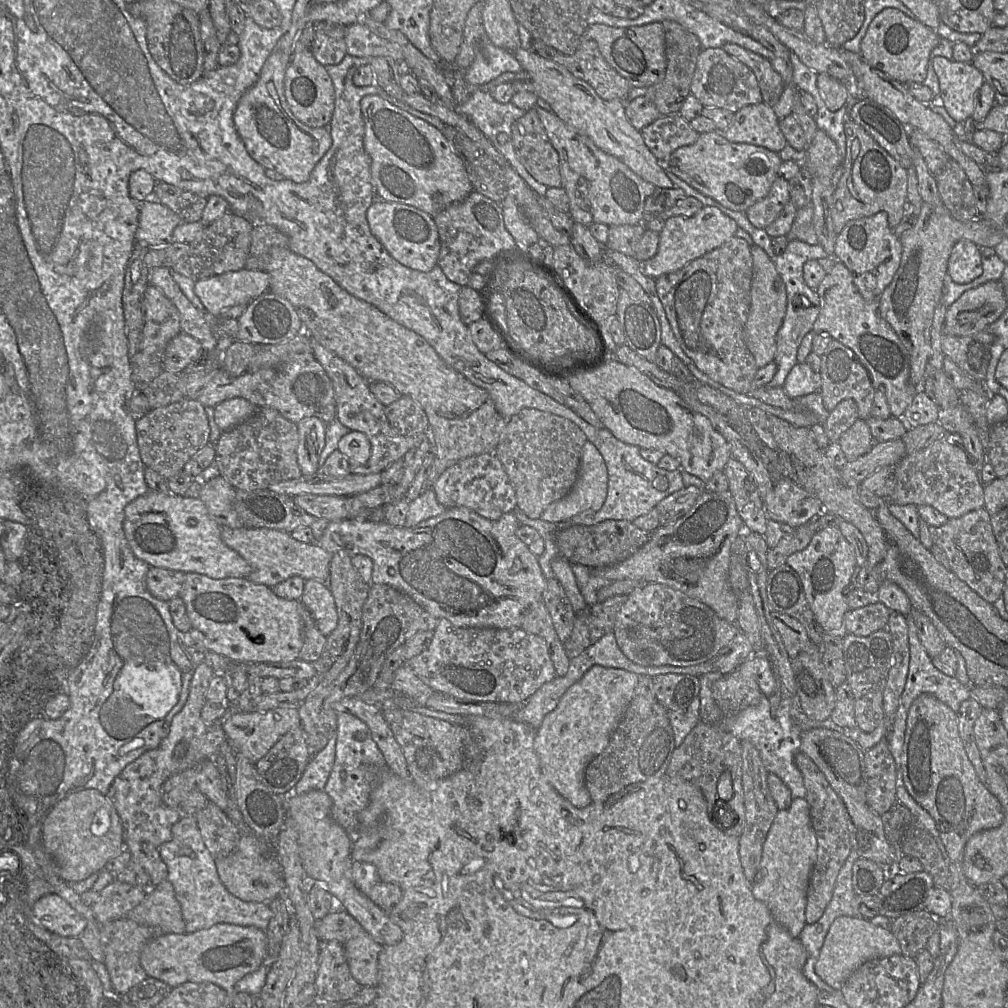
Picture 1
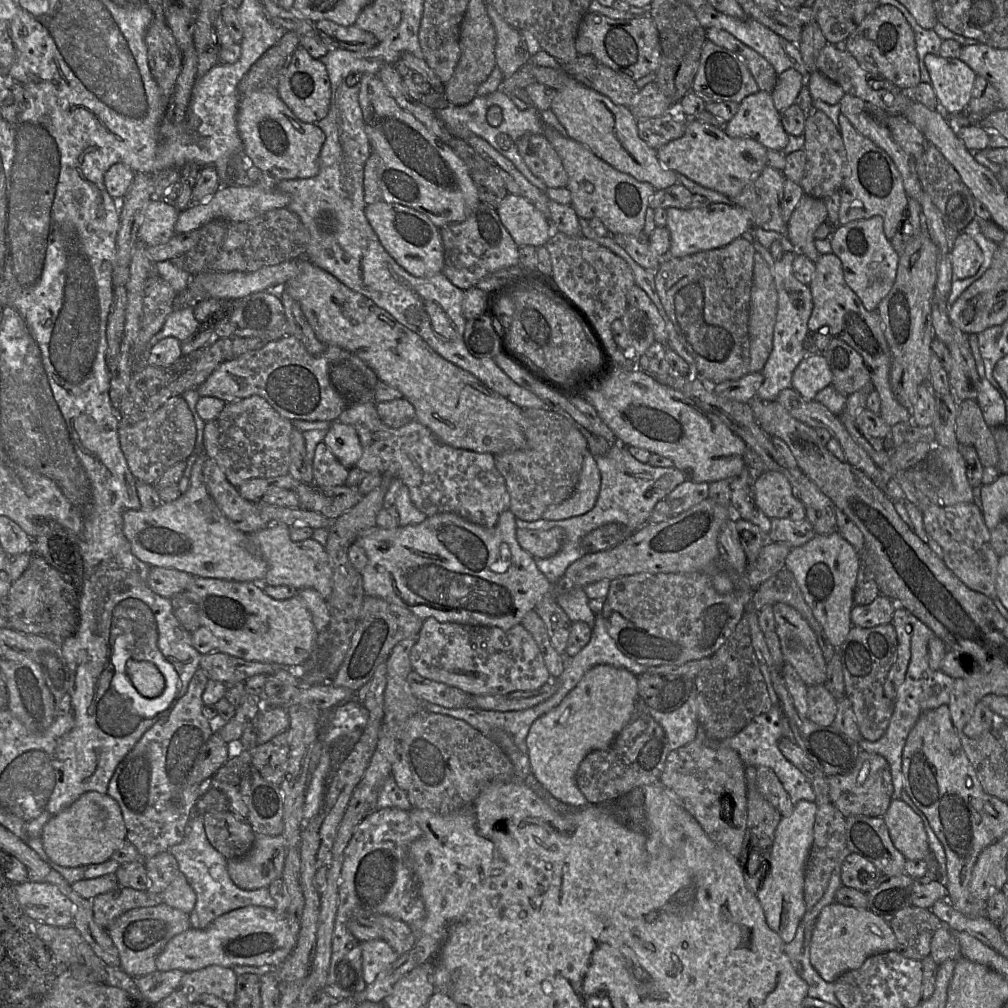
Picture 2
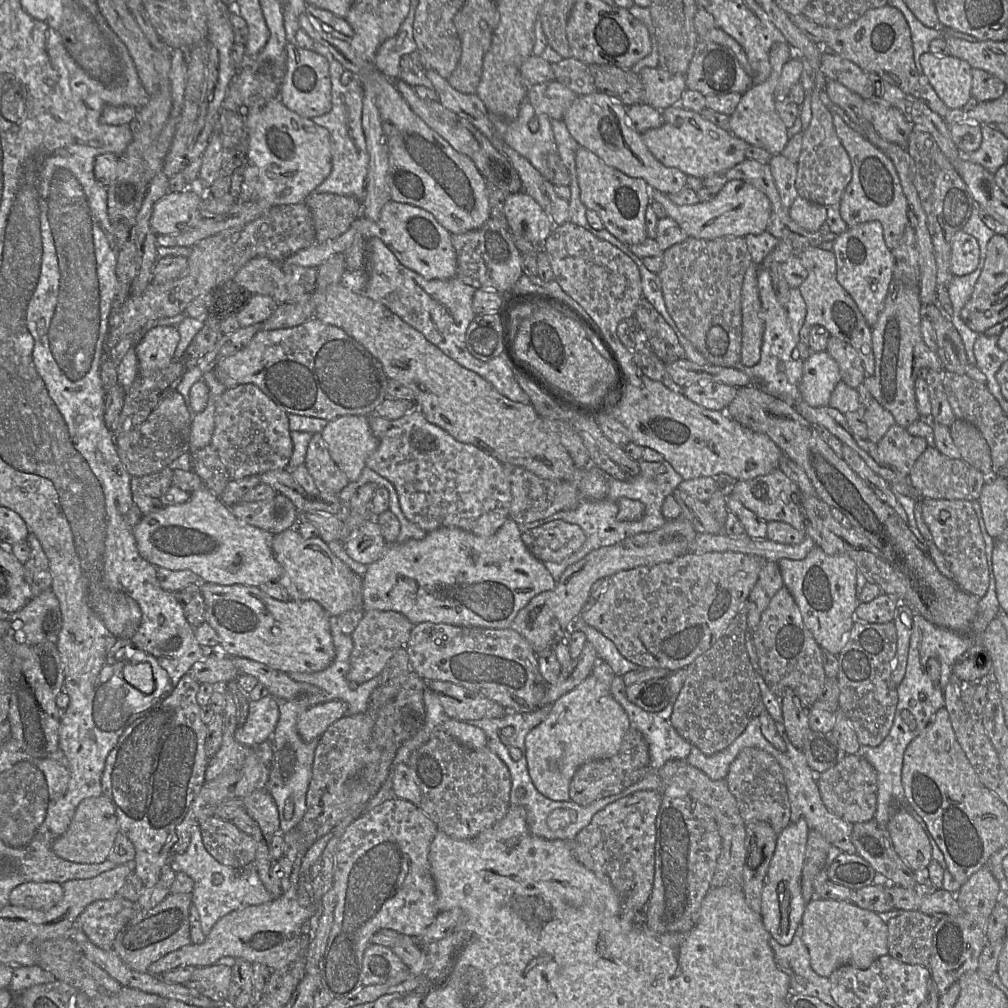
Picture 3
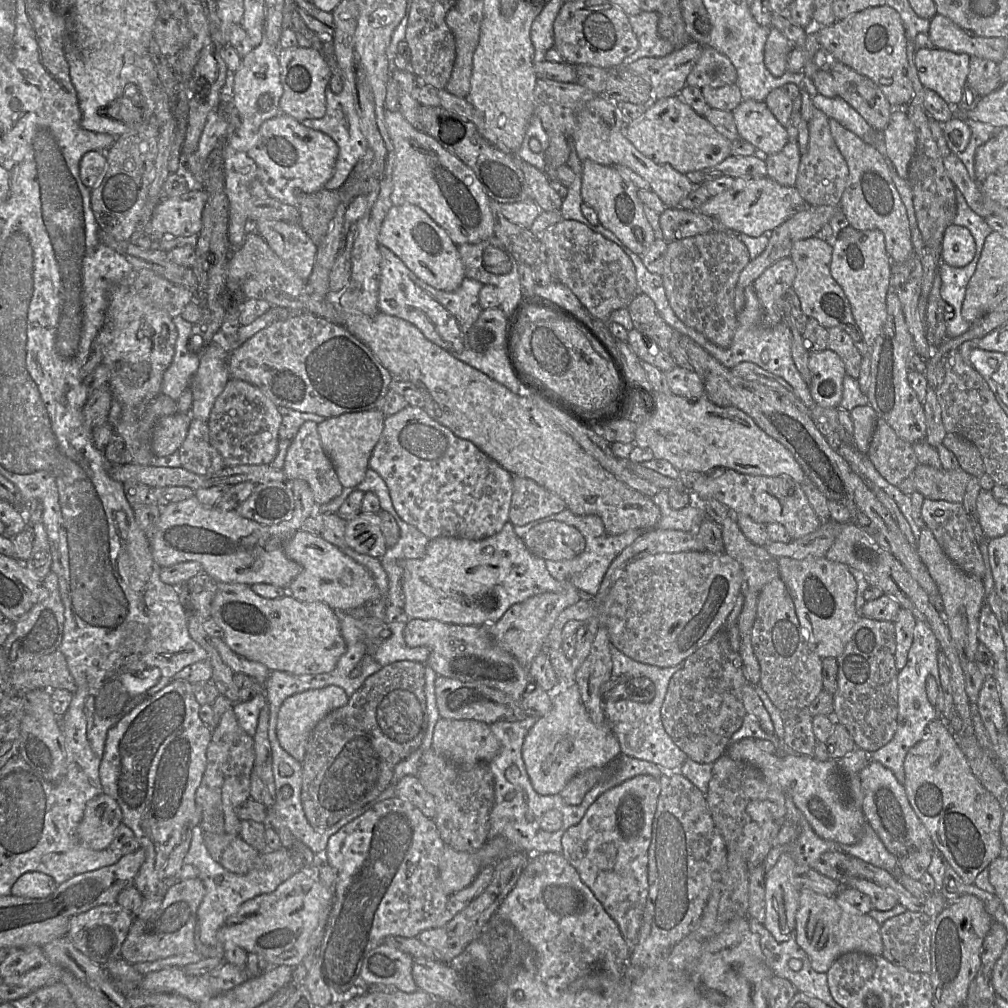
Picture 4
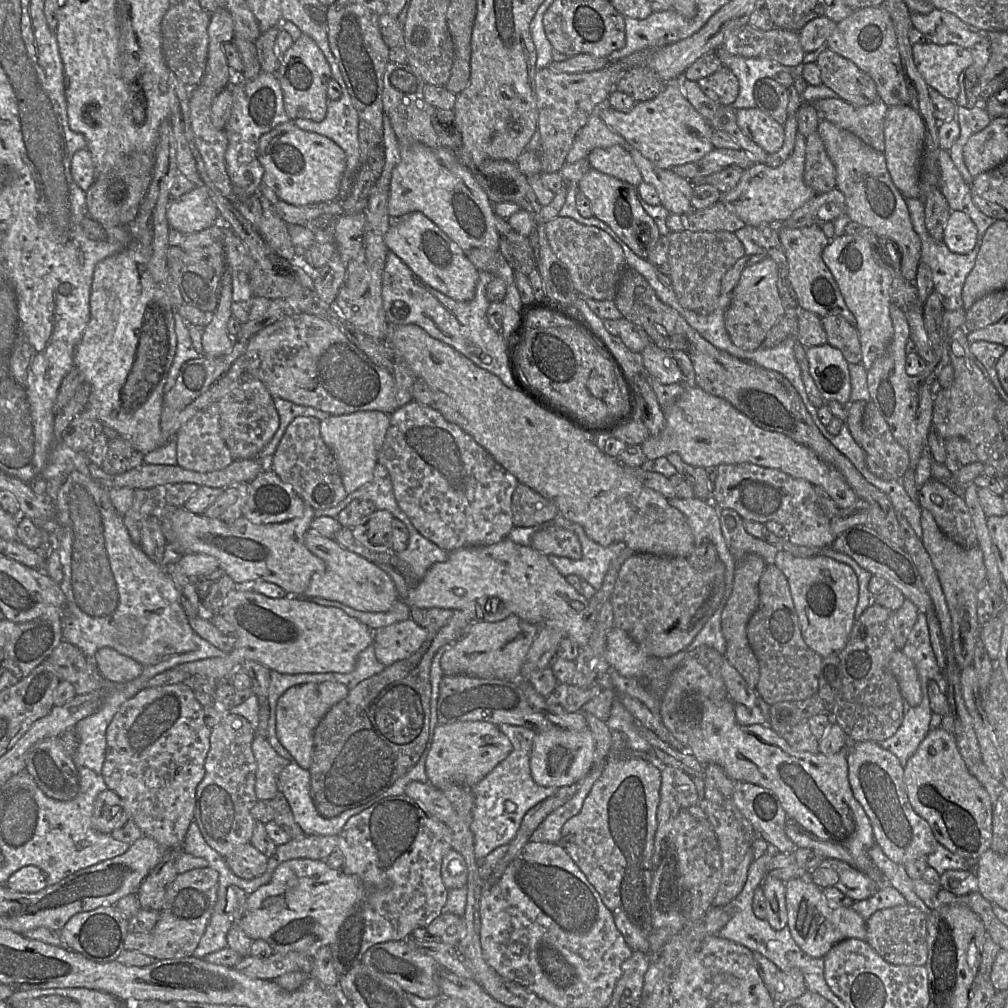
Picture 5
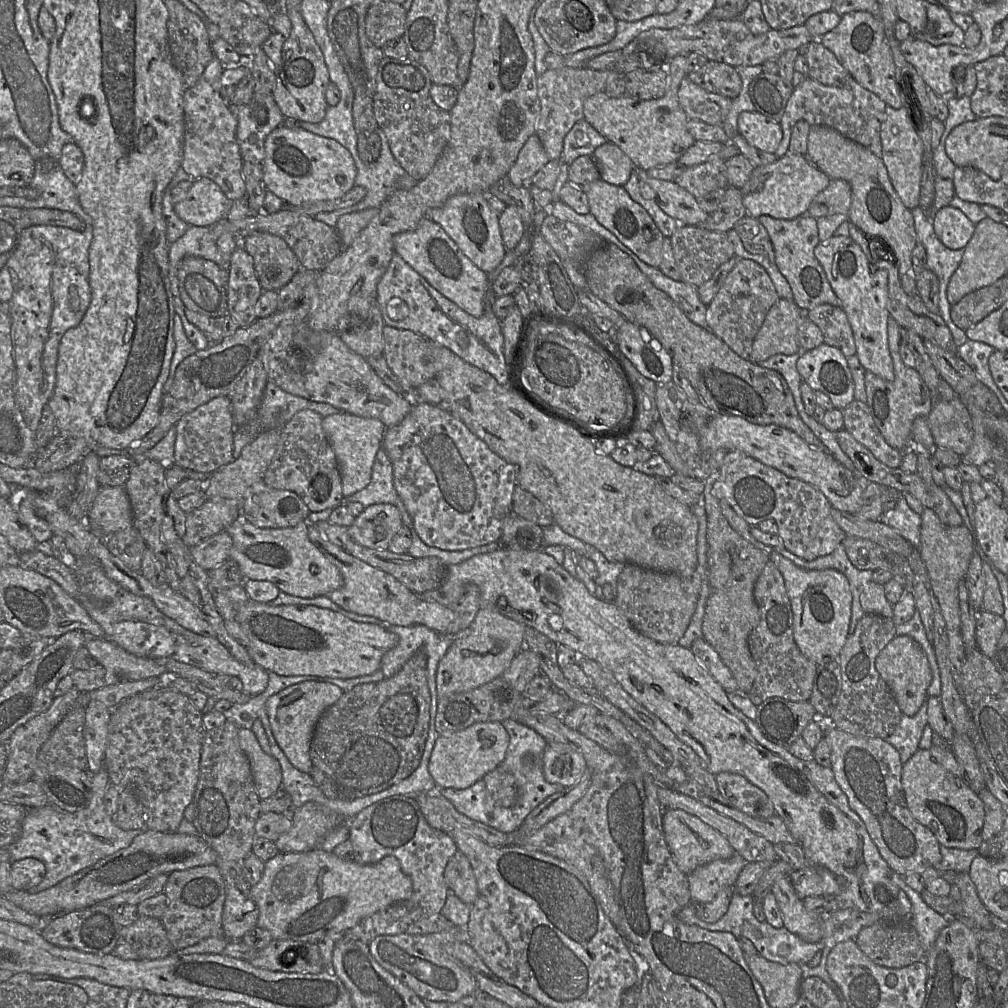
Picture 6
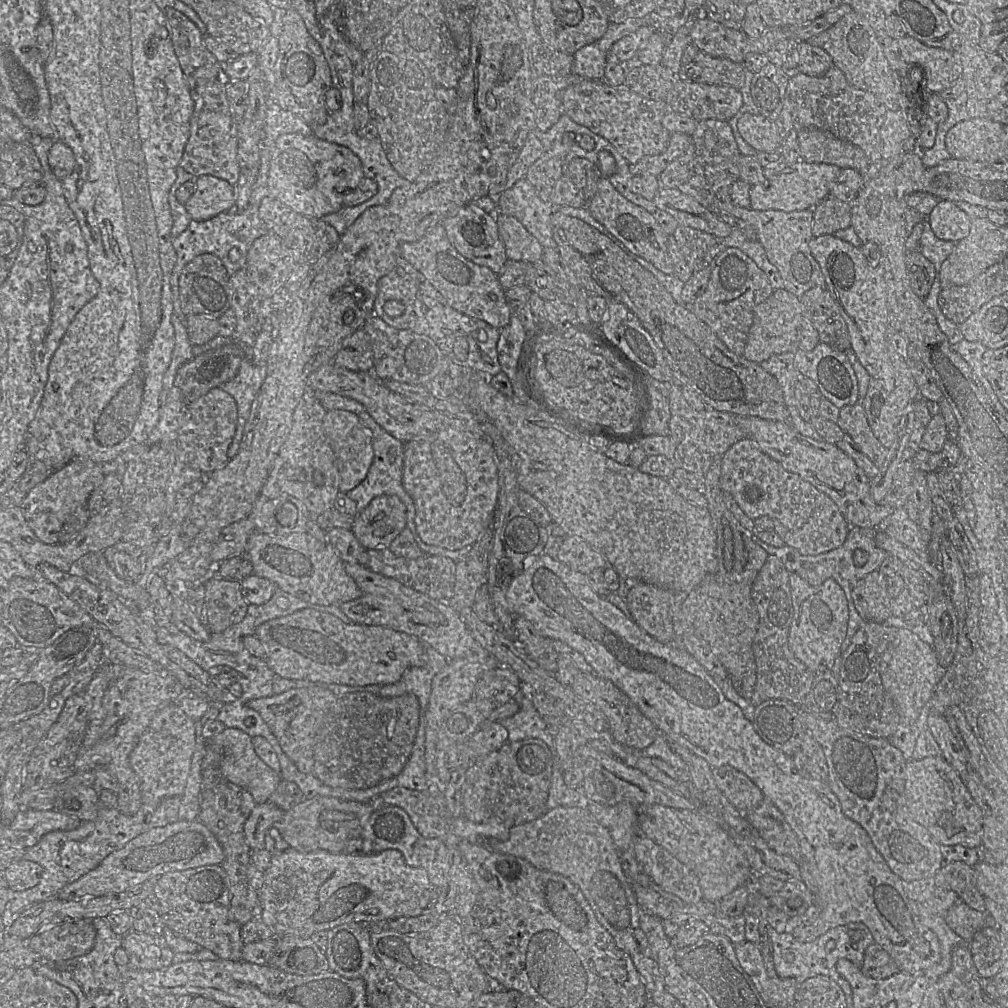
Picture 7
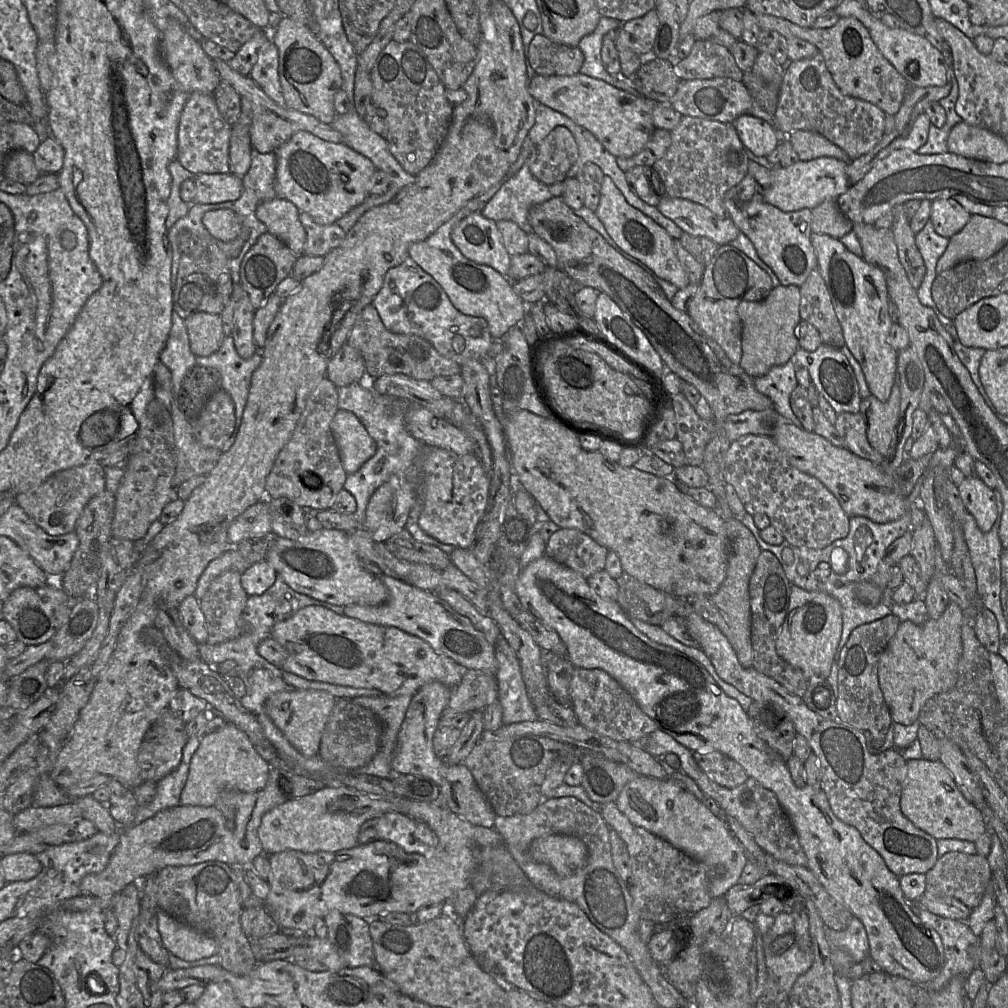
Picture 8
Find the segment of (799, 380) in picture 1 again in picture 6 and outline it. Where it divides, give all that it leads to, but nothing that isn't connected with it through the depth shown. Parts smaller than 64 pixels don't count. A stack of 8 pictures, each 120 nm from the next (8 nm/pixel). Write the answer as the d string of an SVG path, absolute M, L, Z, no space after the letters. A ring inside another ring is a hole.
M822 343L812 350L801 353L796 367L802 380L814 391L825 393L834 408L843 411L854 400L854 382L847 364L847 357L838 348Z

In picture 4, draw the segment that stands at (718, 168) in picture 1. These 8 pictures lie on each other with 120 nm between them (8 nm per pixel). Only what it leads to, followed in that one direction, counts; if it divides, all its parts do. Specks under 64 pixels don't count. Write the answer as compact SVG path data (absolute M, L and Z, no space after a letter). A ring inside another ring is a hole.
M679 95L662 98L662 99L658 99L658 100L652 100L650 102L650 104L647 105L646 110L641 117L639 117L638 119L636 119L628 124L625 124L625 136L637 148L637 150L640 151L644 156L648 157L649 159L651 159L652 161L654 161L655 163L658 163L658 164L670 164L674 169L676 169L677 171L679 171L683 174L715 166L731 155L730 140L727 139L722 134L720 134L707 121L707 119L704 116L698 115L688 104L686 104L680 98Z

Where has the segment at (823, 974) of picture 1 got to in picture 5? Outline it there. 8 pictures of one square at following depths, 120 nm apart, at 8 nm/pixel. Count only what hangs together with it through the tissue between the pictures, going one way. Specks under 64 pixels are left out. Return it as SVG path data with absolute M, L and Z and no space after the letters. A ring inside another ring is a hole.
M808 877L793 878L785 883L788 928L797 945L813 958L824 958L837 943L849 939L866 938L866 920L852 908L831 907L823 889Z

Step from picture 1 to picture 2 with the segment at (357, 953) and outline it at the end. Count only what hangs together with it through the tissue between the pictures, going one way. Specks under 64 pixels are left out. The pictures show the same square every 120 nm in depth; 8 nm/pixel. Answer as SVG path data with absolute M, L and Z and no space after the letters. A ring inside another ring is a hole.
M382 939L361 942L362 970L366 985L388 969L398 958L398 954Z

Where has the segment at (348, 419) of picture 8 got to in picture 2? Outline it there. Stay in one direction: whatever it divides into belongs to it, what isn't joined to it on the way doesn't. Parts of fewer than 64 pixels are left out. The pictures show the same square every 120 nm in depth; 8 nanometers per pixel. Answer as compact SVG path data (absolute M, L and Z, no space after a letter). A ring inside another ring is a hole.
M340 421L331 422L324 443L347 469L355 467L363 453L356 429Z

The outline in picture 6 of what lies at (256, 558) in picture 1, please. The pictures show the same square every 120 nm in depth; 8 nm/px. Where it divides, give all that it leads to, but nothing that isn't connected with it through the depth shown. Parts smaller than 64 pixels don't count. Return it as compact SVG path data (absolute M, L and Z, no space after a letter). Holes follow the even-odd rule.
M309 524L311 542L336 566L344 580L341 588L329 595L332 602L346 611L375 617L386 624L398 626L425 625L444 635L458 635L459 624L454 612L437 602L426 601L389 573L352 556L345 549L328 541L315 524Z

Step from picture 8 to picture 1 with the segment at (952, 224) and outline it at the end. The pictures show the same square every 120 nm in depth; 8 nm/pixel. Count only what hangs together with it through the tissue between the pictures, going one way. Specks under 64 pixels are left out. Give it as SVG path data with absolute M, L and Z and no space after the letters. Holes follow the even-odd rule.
M970 240L958 241L951 252L948 275L957 284L966 284L983 273L983 251Z

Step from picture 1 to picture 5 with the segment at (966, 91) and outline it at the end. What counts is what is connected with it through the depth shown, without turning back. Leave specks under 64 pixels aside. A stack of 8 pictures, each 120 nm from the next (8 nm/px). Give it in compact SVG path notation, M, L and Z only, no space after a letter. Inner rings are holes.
M956 44L912 45L914 63L926 84L942 96L955 101L959 95L959 76L973 64L969 49Z

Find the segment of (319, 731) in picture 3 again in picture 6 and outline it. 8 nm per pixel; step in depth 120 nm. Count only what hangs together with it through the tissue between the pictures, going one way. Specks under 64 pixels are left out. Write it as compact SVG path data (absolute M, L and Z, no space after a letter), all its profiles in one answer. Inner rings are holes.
M307 681L289 686L267 699L266 713L272 733L290 763L299 771L311 775L310 743L314 728L324 711L343 693L337 685Z

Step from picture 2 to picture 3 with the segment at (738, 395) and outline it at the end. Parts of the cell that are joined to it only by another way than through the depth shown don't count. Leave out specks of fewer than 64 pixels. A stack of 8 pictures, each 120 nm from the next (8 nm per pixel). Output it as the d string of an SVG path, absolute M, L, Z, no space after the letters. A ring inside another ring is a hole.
M699 380L681 388L681 392L692 402L710 410L726 410L737 393L738 387L713 382L709 380Z

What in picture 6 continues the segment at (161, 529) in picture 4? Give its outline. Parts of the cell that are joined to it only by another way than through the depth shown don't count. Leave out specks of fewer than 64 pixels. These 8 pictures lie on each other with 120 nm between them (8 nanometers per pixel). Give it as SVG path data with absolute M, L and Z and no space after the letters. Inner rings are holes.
M238 519L225 529L233 540L229 558L238 563L245 578L272 582L284 593L301 598L329 595L341 588L344 580L338 567L311 542L308 527L309 522L305 520L290 528L257 528L245 520Z

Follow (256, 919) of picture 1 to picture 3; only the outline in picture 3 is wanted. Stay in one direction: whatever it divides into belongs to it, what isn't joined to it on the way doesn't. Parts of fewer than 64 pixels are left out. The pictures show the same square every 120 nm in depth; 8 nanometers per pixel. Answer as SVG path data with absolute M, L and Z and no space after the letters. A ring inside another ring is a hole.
M200 827L194 829L189 846L184 853L171 855L171 863L177 871L186 873L194 881L191 892L192 906L198 912L205 937L216 922L230 912L272 900L272 895L262 884L254 864L242 869L234 869L219 863L211 856L203 844Z

